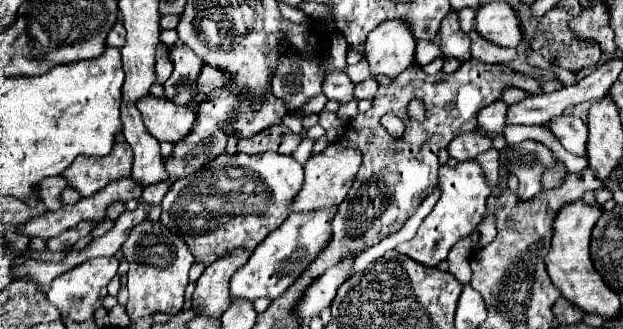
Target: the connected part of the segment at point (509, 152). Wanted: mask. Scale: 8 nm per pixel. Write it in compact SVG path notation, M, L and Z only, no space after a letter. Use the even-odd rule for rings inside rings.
M523 141L517 145L507 145L499 151L499 163L507 167L509 173L517 175L519 199L533 199L541 191L541 177L547 169L553 169L557 159L553 151L539 141Z

